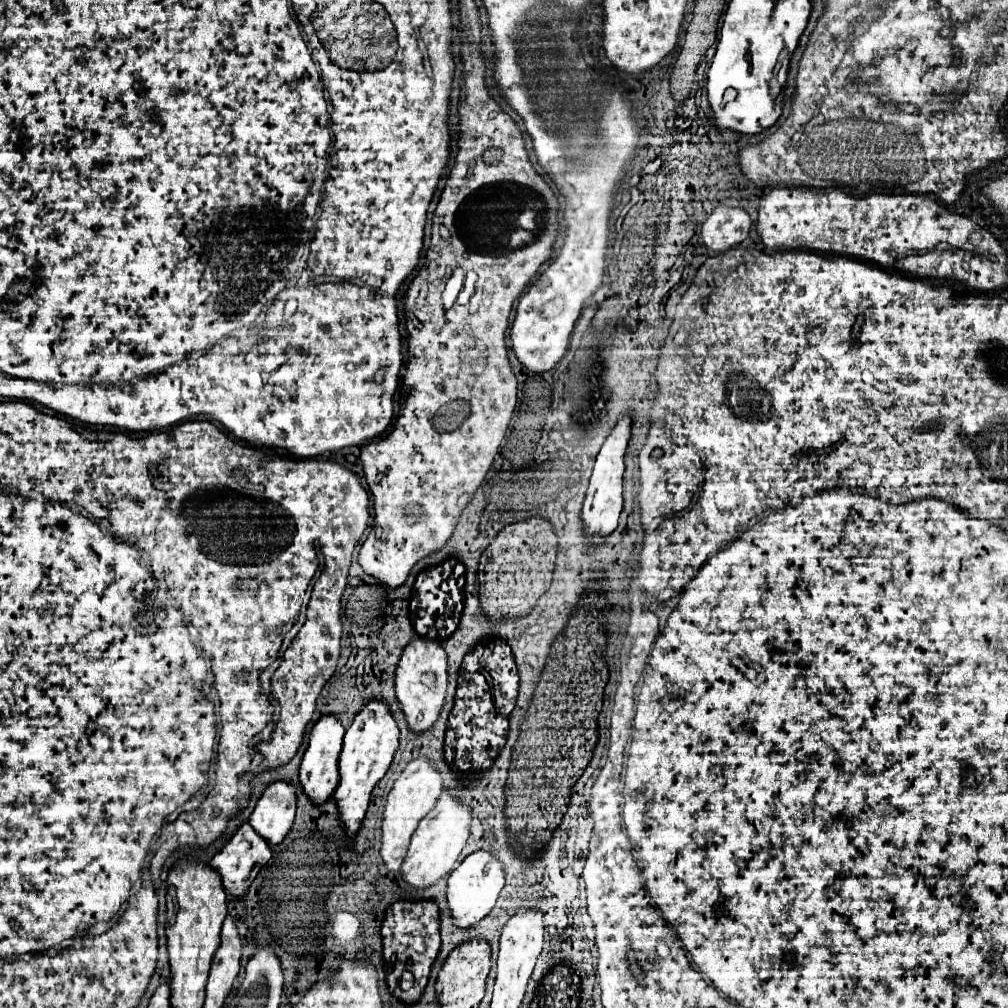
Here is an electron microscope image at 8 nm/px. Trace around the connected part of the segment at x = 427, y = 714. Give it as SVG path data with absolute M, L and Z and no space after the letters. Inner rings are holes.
M416 638L414 642L410 642L396 670L396 698L400 702L400 710L406 716L406 724L412 732L422 734L434 726L444 704L446 686L448 686L448 672L446 672L444 648L426 638Z

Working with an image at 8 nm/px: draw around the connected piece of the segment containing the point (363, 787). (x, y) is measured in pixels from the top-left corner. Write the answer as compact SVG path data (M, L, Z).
M378 700L368 702L364 710L356 714L352 726L346 730L344 748L340 752L340 786L334 792L334 800L342 820L340 826L350 840L362 826L374 786L384 778L394 760L394 752L398 750L398 734L398 726L390 714L388 704Z

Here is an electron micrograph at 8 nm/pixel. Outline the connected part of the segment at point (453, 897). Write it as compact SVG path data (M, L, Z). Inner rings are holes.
M478 850L470 854L448 878L448 906L456 928L472 928L476 926L484 916L490 914L490 910L496 904L496 898L504 886L504 870L502 864L484 850Z

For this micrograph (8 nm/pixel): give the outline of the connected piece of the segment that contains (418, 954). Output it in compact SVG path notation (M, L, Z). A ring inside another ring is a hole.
M400 900L392 904L386 912L386 918L382 922L382 944L384 944L384 972L386 972L386 984L390 988L390 994L398 998L402 1004L416 1004L428 984L430 978L430 968L432 962L438 956L440 950L440 914L438 906L432 900L418 900L418 902L408 902ZM404 972L410 972L414 982L408 990L400 988L400 978Z

